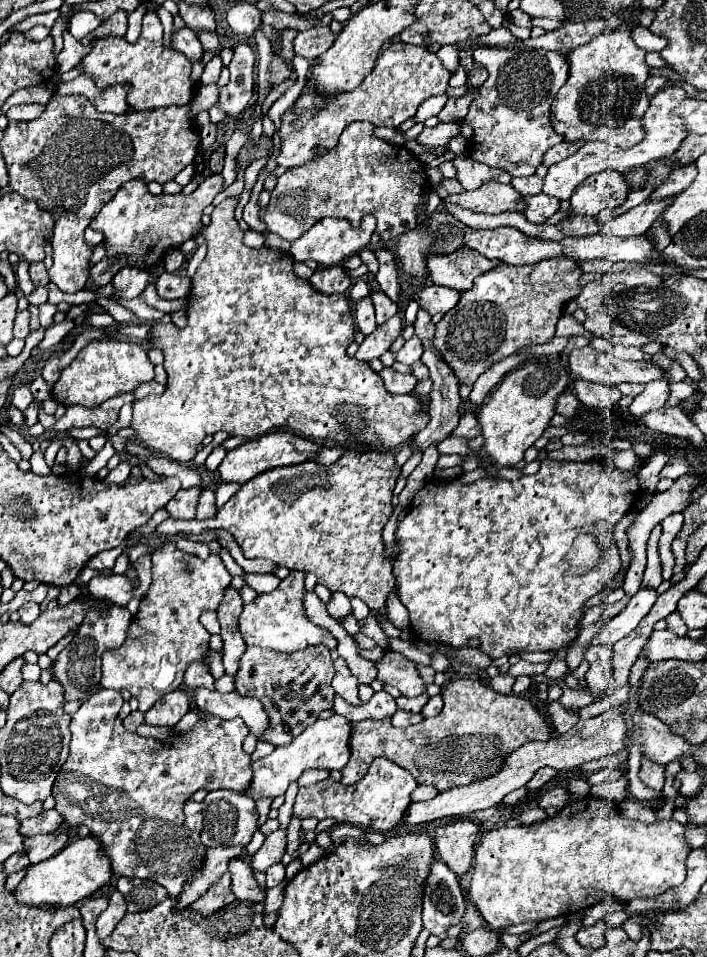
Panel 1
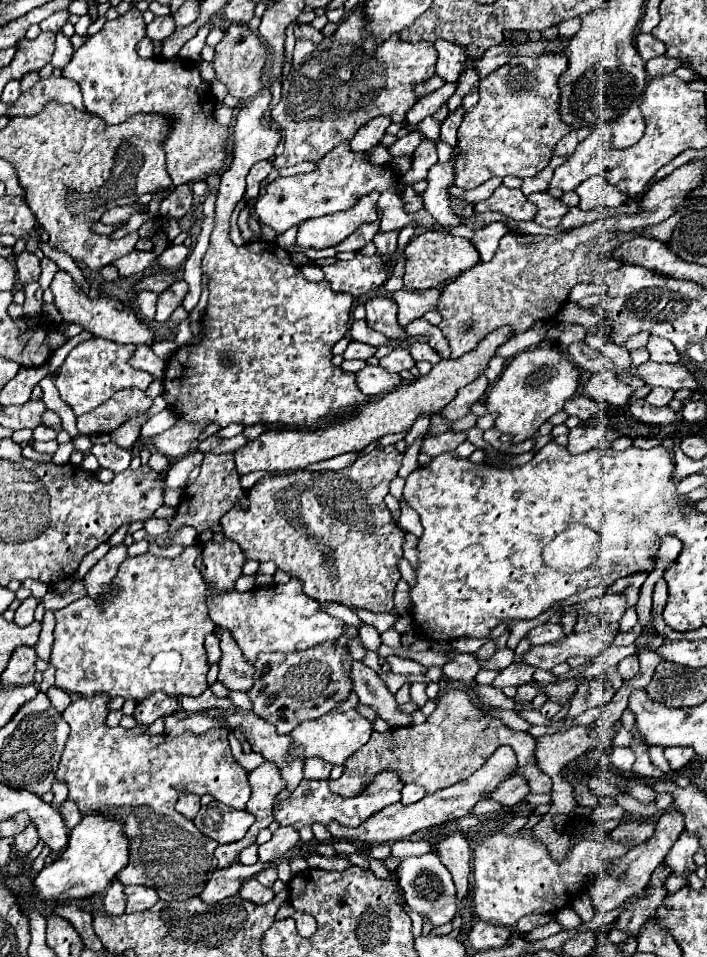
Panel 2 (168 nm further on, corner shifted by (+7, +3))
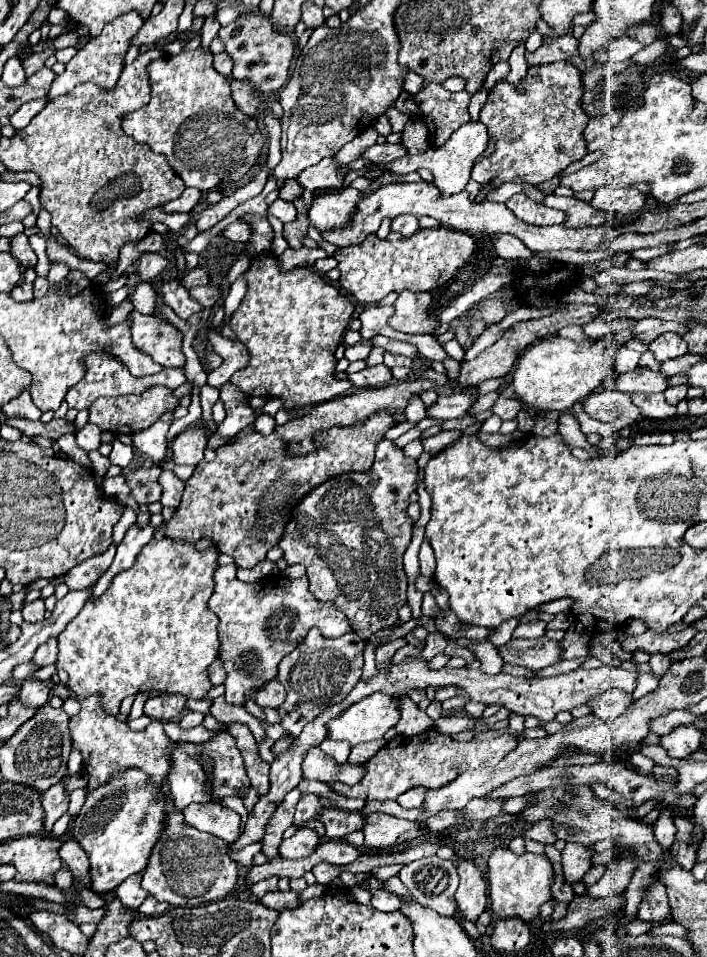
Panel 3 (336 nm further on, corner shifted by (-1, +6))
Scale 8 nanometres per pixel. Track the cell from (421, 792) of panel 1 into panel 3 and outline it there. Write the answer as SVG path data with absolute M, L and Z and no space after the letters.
M426 787L408 789L408 791L402 793L396 801L398 801L402 807L406 807L406 809L410 809L410 807L422 807L422 805L424 805L424 797L426 797L426 793L428 793Z

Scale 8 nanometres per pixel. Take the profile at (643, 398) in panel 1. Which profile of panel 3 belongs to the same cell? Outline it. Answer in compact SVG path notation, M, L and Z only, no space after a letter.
M680 385L680 387L668 387L668 389L664 391L664 397L666 397L666 401L668 401L670 405L676 405L678 401L686 399L686 391L688 391L688 385Z

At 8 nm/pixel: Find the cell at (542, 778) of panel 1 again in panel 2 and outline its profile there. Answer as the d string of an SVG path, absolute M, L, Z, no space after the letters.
M510 776L510 780L504 780L502 784L498 784L496 790L488 794L488 798L496 800L502 806L514 806L520 800L524 800L528 792L530 792L528 782L522 776Z

